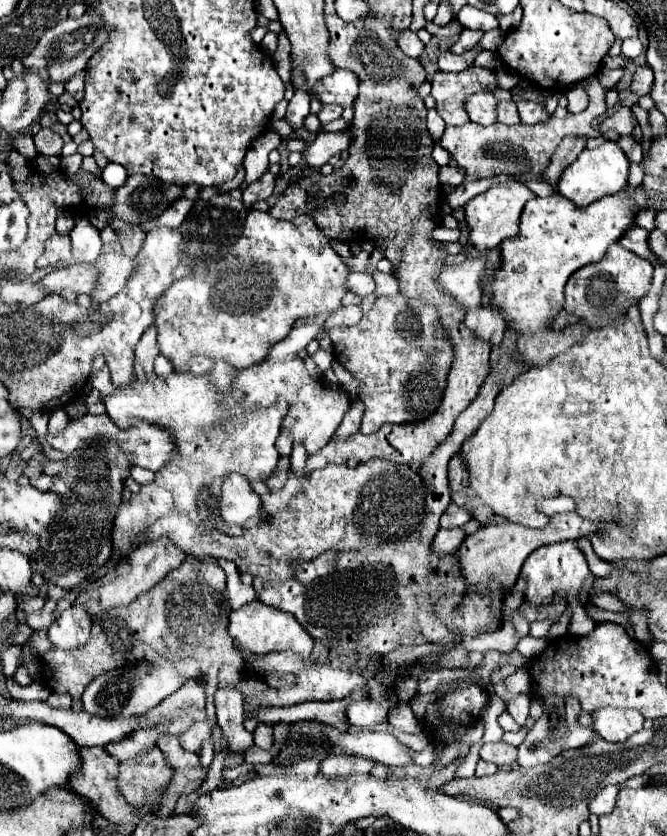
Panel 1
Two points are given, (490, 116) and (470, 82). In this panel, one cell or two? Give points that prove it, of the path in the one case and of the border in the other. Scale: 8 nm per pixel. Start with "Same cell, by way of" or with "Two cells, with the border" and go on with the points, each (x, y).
Two cells, with the border (469, 120), (465, 108), (466, 99), (470, 95), (473, 95), (478, 91), (490, 90), (491, 92), (493, 92)

